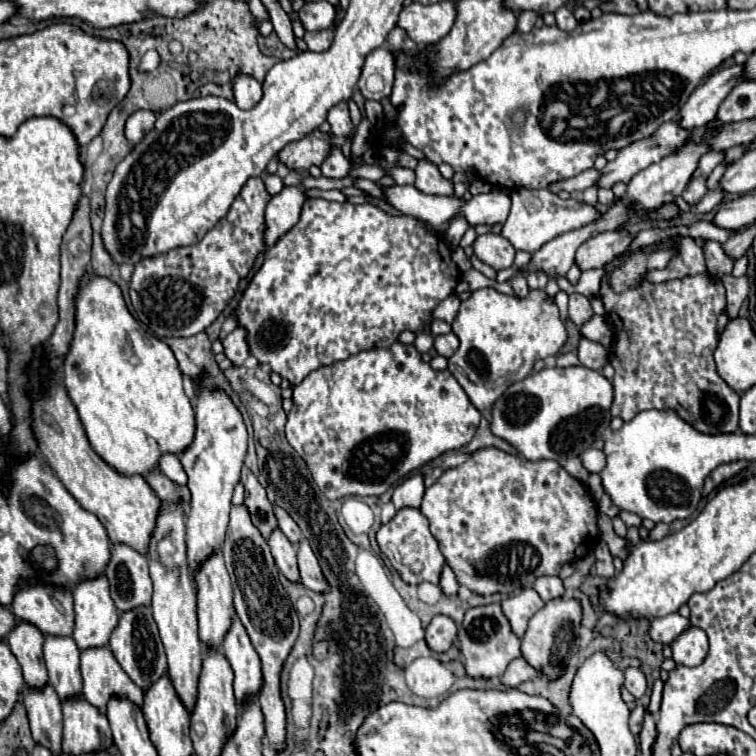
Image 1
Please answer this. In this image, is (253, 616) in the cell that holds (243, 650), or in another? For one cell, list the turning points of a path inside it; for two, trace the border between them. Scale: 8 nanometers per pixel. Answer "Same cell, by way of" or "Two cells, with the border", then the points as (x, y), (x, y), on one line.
Two cells, with the border (235, 615), (238, 615), (244, 628), (248, 631), (252, 646), (256, 649), (261, 660), (263, 682), (262, 687), (259, 687), (258, 695), (254, 696)

